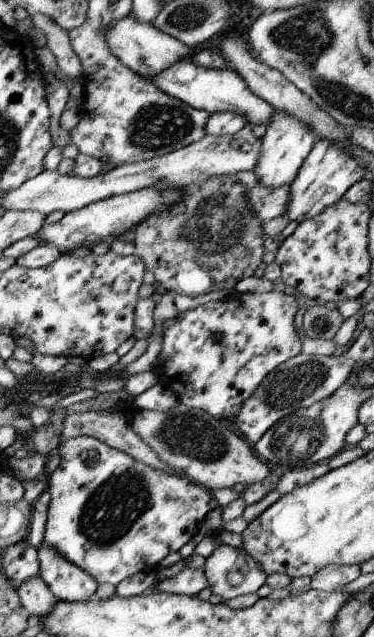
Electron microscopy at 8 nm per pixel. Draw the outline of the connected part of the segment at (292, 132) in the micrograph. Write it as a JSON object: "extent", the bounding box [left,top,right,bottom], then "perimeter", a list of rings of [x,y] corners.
{"extent":[253,111,317,187],"perimeter":[[[273,111],[271,119],[267,123],[267,131],[263,135],[263,143],[261,143],[257,163],[253,167],[253,173],[259,181],[259,185],[263,185],[263,187],[281,187],[285,183],[291,185],[293,179],[299,173],[299,167],[301,167],[303,159],[311,153],[311,147],[315,145],[315,141],[317,141],[315,133],[311,133],[295,117],[285,115],[281,111]]]}

